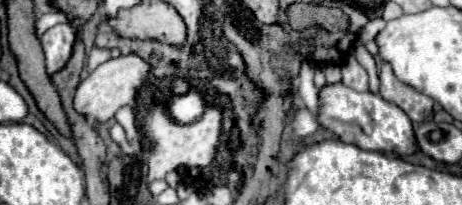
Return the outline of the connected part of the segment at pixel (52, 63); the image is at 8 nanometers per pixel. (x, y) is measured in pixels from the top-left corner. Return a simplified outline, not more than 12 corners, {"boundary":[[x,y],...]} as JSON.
{"boundary":[[55,25],[41,37],[47,73],[65,67],[75,43],[69,25]]}

